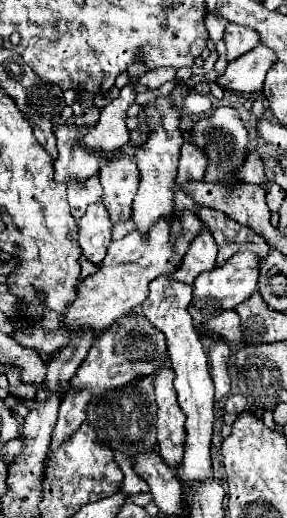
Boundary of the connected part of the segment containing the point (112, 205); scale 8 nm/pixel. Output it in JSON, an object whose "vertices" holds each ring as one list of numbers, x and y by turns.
{"vertices":[[127,143,119,149,119,157,101,167,99,179,103,185,103,205,109,211,111,223,131,217,131,203,139,187,139,171,133,159,133,147]]}

